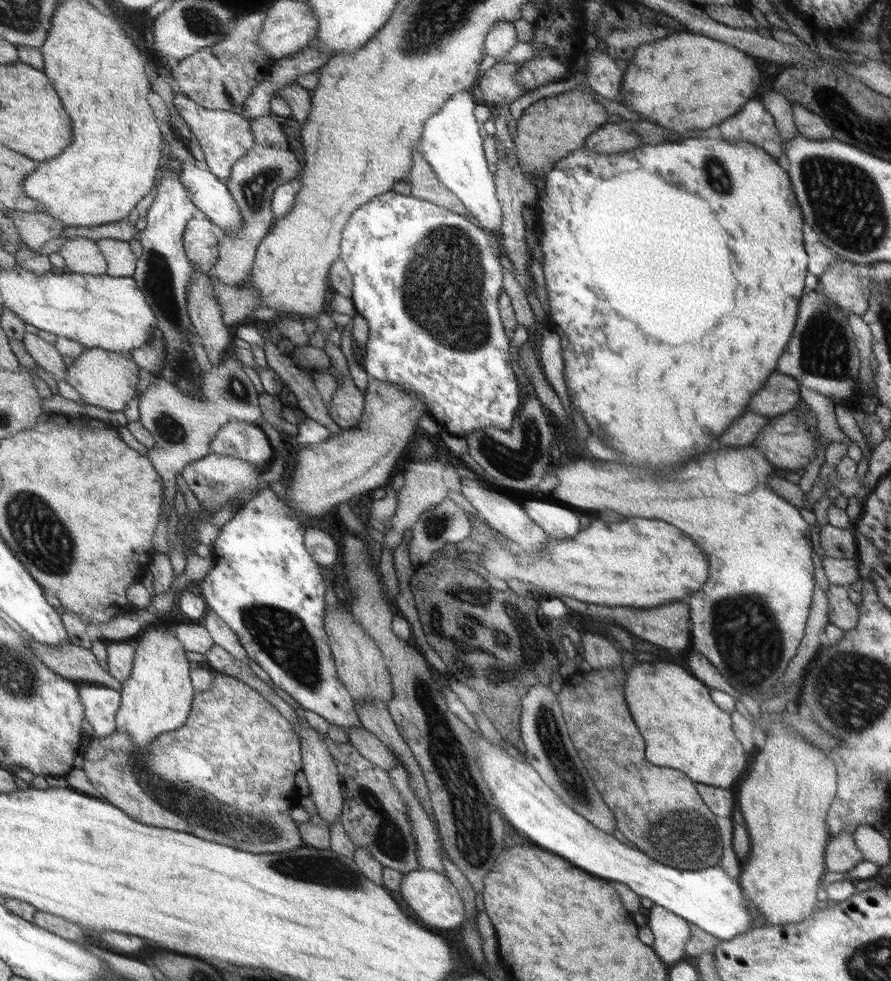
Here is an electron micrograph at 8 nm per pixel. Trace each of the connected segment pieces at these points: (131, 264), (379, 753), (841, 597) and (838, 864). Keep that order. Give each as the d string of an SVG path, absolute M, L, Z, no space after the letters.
M108 238L99 240L98 244L109 262L108 275L134 276L138 259L132 253L130 242Z
M352 727L350 731L350 743L356 747L364 757L376 764L376 767L390 772L396 765L395 756L388 747L364 727Z
M830 583L828 600L829 624L833 624L844 632L853 630L858 624L860 606L852 603L848 588Z
M843 833L828 844L827 870L829 872L846 874L864 861L865 857L856 847L853 833Z

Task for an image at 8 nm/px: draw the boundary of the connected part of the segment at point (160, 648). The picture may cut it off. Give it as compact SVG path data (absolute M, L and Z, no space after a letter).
M171 623L152 624L144 628L142 634L134 640L132 678L124 685L118 726L120 732L130 732L132 742L142 750L149 746L156 736L182 727L192 710L195 694L190 681L190 664L184 656L184 644L167 634Z

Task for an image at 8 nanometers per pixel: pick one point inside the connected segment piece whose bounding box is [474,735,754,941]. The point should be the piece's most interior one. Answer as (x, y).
(710, 899)

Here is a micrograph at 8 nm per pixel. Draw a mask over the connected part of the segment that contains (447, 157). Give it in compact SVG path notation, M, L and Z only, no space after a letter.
M460 91L452 95L448 102L424 123L424 132L419 144L426 162L436 172L438 180L449 188L466 207L471 218L500 236L504 220L500 208L498 189L494 188L494 174L488 170L482 137L478 132L478 121L474 114L476 106L471 91Z

